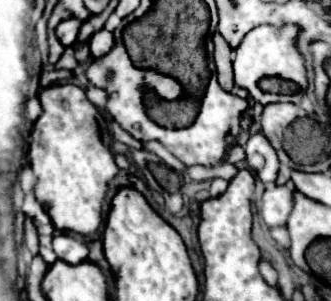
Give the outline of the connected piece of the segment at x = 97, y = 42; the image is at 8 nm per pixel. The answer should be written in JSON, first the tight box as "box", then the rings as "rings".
{"box":[89,29,113,59],"rings":[[[101,29],[91,37],[89,47],[91,47],[91,57],[95,59],[103,57],[103,53],[109,53],[113,47],[113,35],[107,29]]]}

